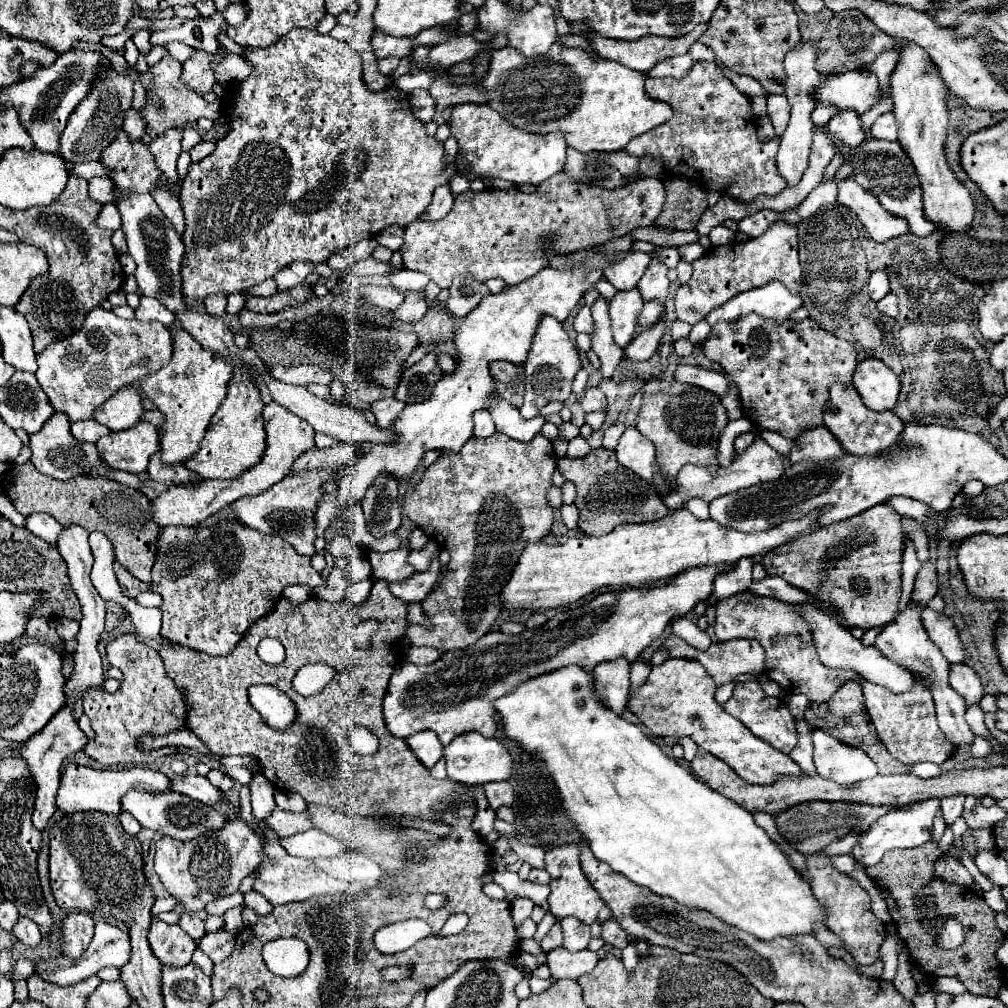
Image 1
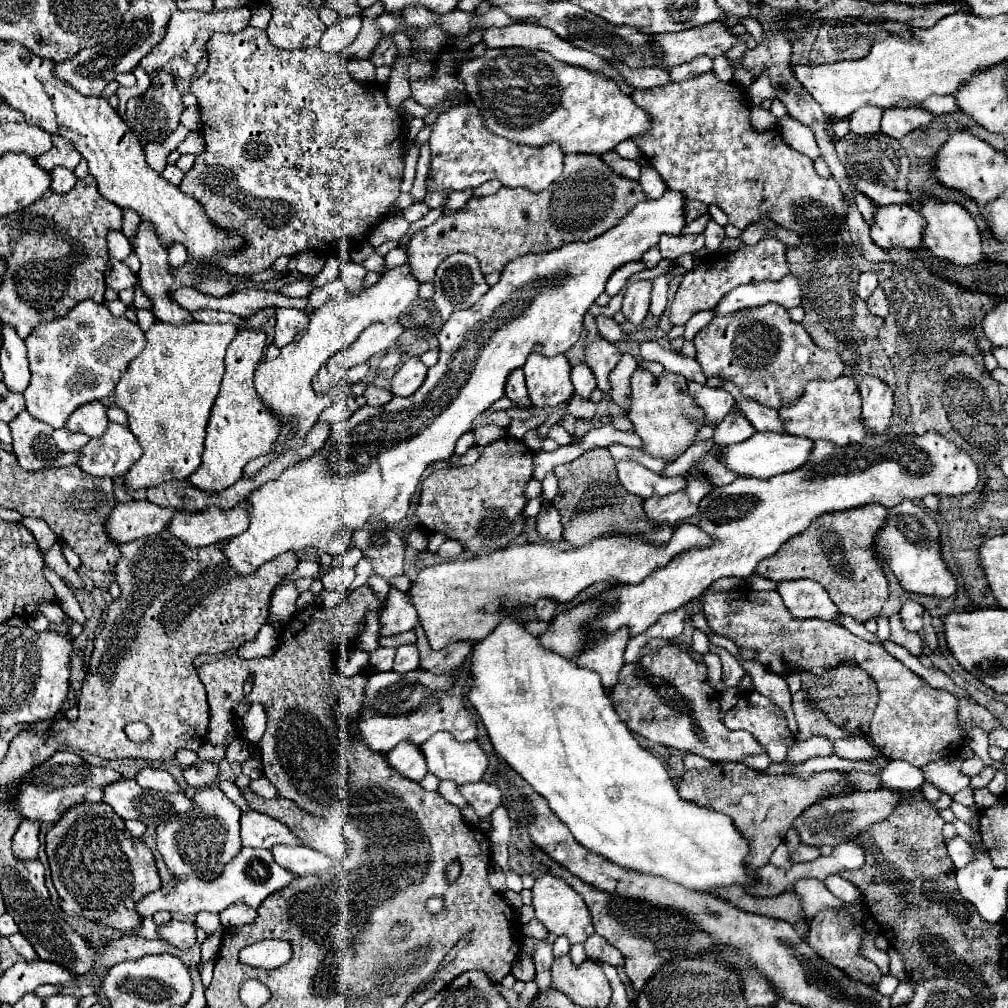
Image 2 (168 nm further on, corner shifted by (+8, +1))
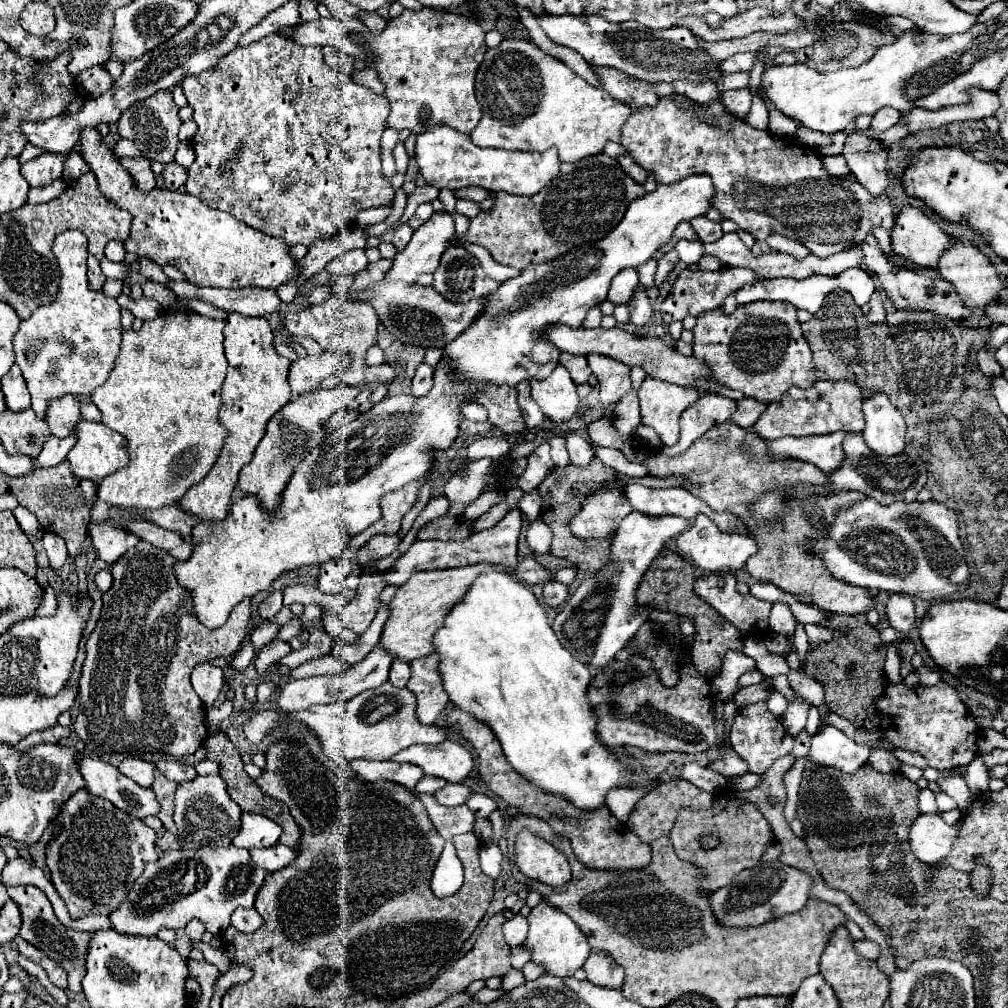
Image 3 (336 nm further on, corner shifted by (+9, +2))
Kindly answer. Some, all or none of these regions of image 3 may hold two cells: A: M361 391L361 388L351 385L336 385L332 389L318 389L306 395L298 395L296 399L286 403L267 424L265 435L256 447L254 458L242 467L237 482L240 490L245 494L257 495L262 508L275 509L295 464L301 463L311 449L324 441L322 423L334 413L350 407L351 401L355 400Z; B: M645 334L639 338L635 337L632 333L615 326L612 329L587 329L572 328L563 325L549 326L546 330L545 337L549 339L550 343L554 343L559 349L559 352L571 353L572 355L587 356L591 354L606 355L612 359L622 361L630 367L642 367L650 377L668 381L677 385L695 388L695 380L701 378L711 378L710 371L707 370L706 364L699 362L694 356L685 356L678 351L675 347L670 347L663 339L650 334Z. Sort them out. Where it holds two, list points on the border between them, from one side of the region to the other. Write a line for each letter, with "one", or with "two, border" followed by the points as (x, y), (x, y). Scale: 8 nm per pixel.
A: one
B: one

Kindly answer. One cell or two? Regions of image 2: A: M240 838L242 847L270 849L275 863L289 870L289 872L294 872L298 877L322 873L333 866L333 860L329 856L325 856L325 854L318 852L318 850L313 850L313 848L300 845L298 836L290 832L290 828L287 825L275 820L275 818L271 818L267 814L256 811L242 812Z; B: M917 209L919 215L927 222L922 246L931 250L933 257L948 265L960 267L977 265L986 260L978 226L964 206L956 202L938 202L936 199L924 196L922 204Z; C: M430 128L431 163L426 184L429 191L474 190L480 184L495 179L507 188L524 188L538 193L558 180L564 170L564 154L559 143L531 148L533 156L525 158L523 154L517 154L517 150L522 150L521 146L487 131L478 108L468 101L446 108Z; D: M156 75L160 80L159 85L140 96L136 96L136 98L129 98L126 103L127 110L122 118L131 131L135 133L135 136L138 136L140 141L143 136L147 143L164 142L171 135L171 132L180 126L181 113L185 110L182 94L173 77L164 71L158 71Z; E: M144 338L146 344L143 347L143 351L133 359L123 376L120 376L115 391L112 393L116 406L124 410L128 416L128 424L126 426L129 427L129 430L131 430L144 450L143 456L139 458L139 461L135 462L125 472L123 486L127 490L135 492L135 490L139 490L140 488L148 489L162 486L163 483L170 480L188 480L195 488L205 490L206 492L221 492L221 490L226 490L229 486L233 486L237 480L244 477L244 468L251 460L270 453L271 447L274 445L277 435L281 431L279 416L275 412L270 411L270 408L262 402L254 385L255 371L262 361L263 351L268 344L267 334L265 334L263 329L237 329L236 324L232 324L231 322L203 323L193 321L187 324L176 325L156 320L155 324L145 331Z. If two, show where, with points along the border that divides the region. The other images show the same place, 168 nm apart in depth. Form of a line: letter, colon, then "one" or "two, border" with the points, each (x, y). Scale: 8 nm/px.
A: two, border (299, 845), (275, 844), (269, 848)
B: one
C: one
D: one
E: two, border (238, 329), (225, 351), (224, 372), (205, 426), (201, 460), (188, 479)

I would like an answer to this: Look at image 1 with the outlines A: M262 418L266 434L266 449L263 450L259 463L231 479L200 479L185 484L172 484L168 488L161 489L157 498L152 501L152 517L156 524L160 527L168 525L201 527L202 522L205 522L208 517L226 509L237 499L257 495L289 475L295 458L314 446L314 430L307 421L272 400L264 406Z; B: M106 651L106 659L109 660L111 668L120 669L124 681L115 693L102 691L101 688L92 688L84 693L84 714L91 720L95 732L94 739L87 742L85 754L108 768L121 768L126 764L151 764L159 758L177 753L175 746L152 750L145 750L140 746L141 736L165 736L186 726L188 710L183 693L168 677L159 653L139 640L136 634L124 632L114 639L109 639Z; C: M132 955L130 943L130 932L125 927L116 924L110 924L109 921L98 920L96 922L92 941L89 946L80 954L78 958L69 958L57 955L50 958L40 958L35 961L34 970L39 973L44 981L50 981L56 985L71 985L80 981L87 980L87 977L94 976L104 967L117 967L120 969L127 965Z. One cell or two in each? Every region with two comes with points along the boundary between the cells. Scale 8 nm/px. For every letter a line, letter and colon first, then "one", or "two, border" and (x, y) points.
A: one
B: one
C: one

